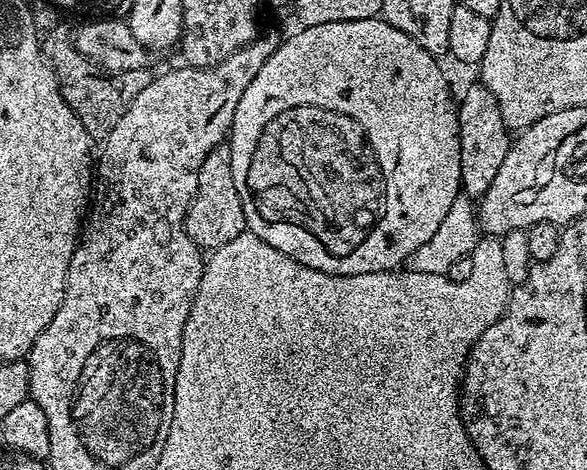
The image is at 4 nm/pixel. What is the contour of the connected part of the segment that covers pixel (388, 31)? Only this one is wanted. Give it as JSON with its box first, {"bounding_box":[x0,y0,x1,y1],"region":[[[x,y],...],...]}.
{"bounding_box":[229,18,461,276],"region":[[[381,18],[373,20],[362,20],[361,22],[325,22],[325,26],[300,27],[296,36],[291,36],[280,43],[278,50],[271,55],[269,62],[261,66],[261,71],[257,73],[257,78],[249,82],[245,94],[237,102],[237,110],[233,114],[231,131],[229,133],[229,147],[231,149],[231,165],[233,166],[233,186],[237,186],[237,194],[241,198],[241,206],[245,210],[245,222],[247,231],[253,233],[257,238],[269,242],[273,250],[281,250],[281,254],[289,254],[297,262],[309,266],[313,270],[328,272],[334,276],[352,276],[353,274],[373,274],[374,272],[389,272],[398,269],[400,265],[407,262],[410,256],[419,246],[429,241],[433,237],[441,222],[445,221],[445,216],[450,213],[453,200],[461,195],[461,150],[459,149],[459,113],[456,101],[451,101],[451,92],[447,89],[447,80],[443,77],[443,72],[439,69],[440,61],[431,56],[409,34],[401,34],[393,26],[386,24]]]}

